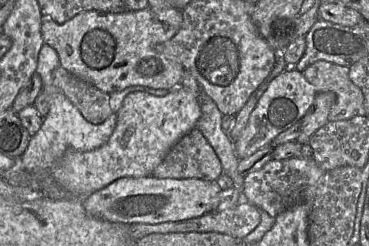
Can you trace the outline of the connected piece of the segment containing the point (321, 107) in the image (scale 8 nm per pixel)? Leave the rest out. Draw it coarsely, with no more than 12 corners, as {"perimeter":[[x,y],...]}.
{"perimeter":[[317,93],[300,120],[296,142],[310,137],[329,121],[335,93]]}

